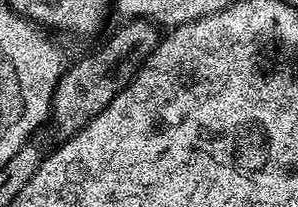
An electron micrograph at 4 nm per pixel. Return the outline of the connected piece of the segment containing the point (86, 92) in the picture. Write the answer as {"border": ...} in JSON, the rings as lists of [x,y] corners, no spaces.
{"border":[[[131,18],[122,24],[124,25],[117,33],[94,55],[78,60],[73,66],[71,64],[68,68],[65,68],[63,76],[60,77],[52,96],[52,112],[50,114],[50,125],[53,125],[55,131],[59,134],[59,138],[67,139],[72,137],[74,133],[80,133],[86,123],[100,114],[109,105],[110,100],[118,95],[119,91],[125,89],[133,75],[144,64],[145,59],[156,49],[160,33],[151,22],[144,18]]]}

